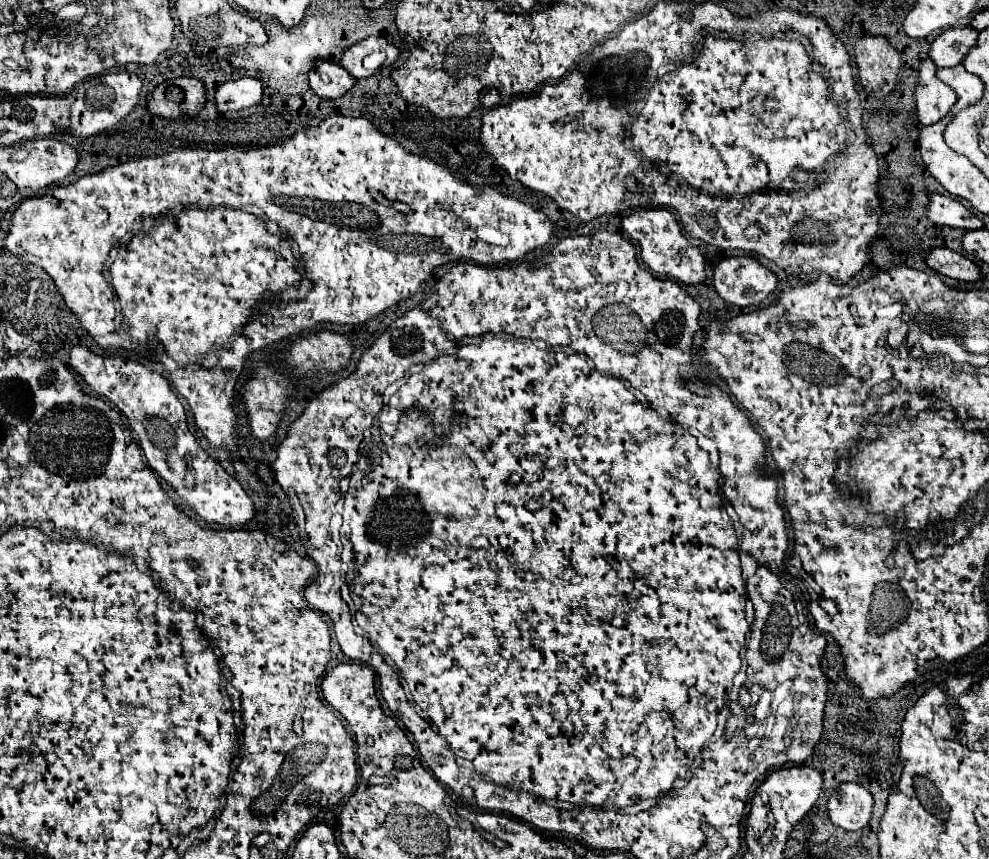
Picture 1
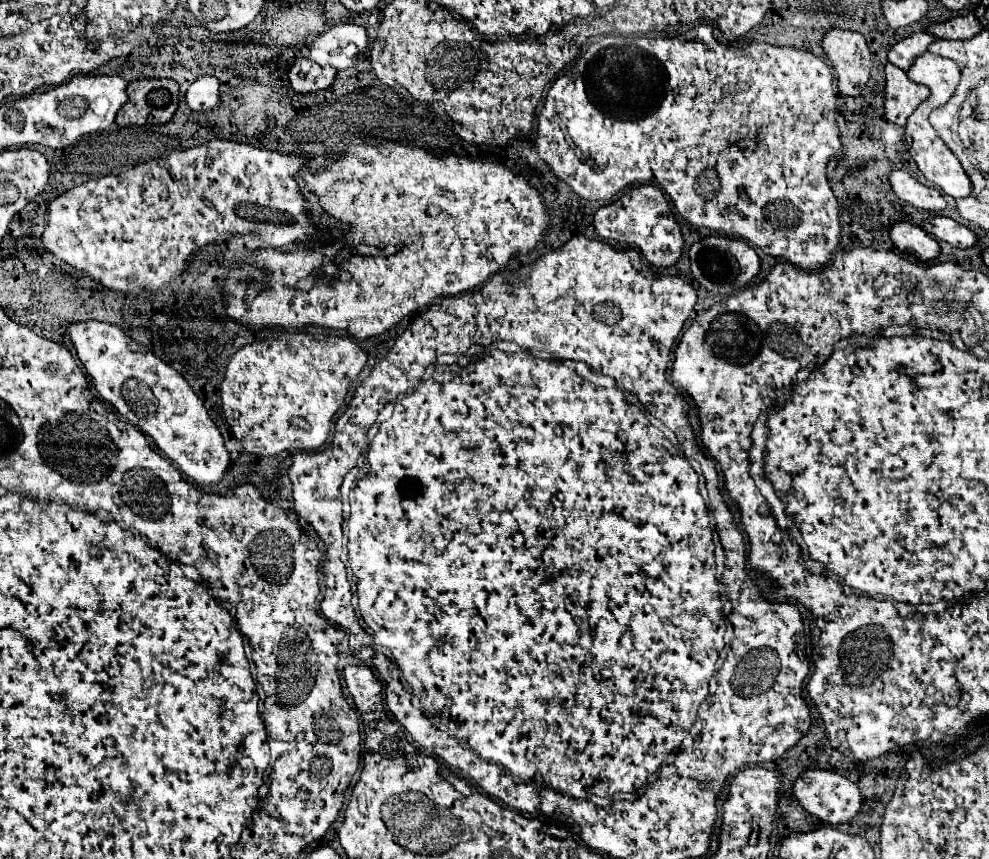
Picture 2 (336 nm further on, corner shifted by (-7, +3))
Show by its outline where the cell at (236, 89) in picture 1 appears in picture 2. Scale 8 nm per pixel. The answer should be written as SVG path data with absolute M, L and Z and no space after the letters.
M215 76L197 78L185 94L185 102L195 112L207 112L219 104L219 80Z

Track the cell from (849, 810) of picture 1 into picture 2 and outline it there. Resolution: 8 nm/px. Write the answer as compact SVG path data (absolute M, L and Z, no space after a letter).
M807 770L807 772L803 772L793 782L791 792L799 800L799 804L803 806L805 812L809 812L809 814L817 816L819 820L833 824L833 826L849 822L859 812L861 800L863 800L859 788L851 780L847 780L835 772L829 772L829 770Z

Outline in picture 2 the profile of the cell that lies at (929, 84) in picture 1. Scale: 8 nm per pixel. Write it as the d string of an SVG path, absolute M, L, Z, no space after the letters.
M891 62L885 64L885 120L905 126L909 114L929 96L929 90L921 84L915 84L907 78L901 68L895 68Z

